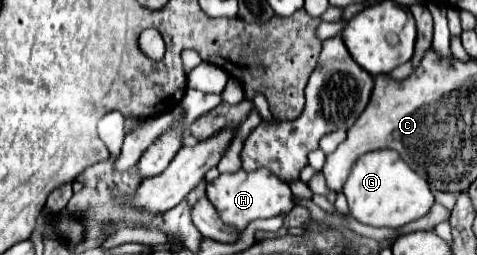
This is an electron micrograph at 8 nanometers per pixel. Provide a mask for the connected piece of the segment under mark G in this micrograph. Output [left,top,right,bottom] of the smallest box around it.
[343,151,433,227]

